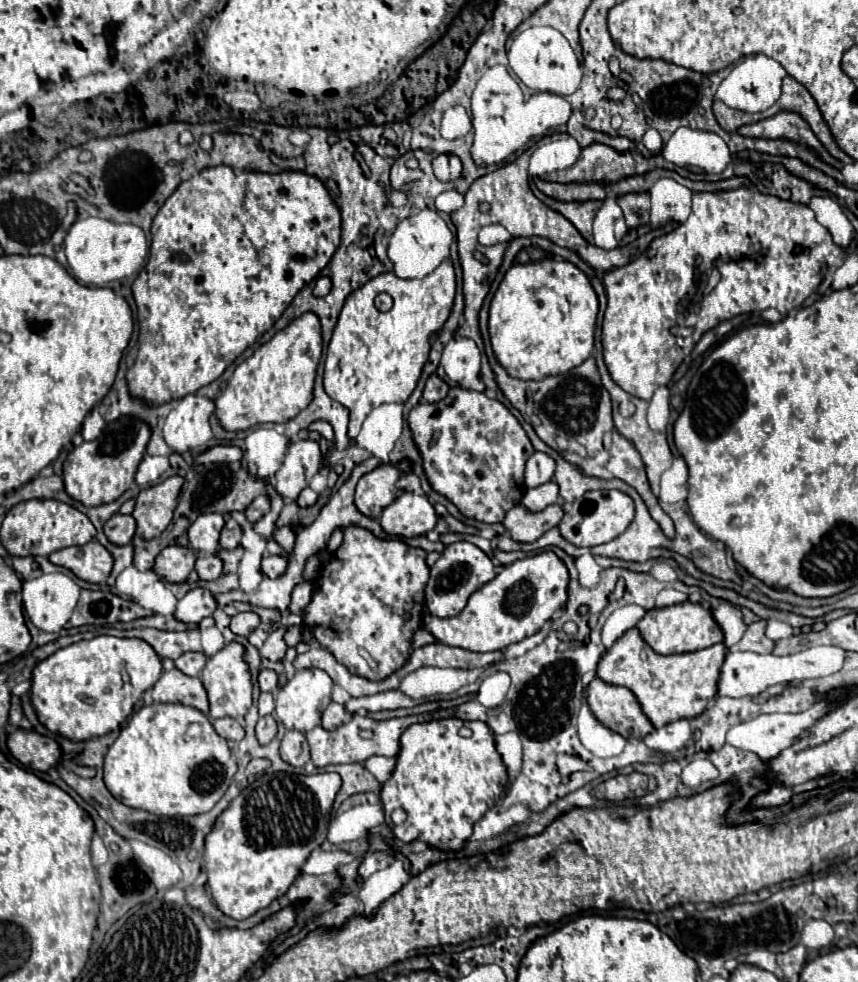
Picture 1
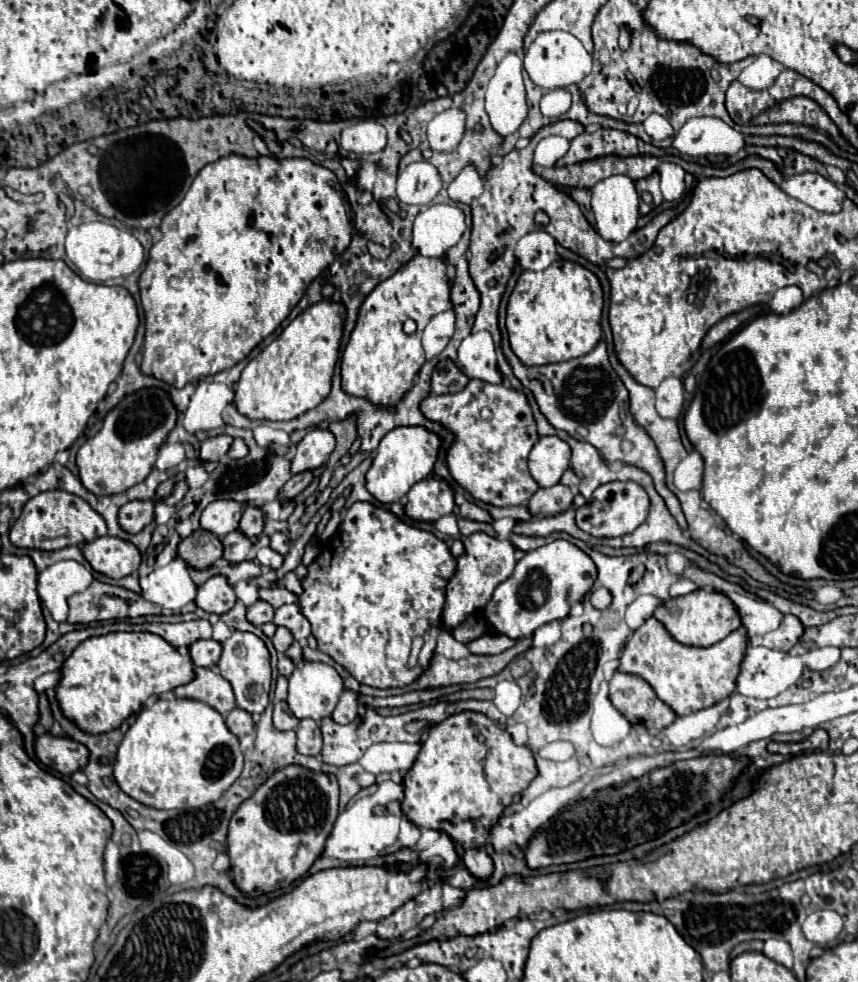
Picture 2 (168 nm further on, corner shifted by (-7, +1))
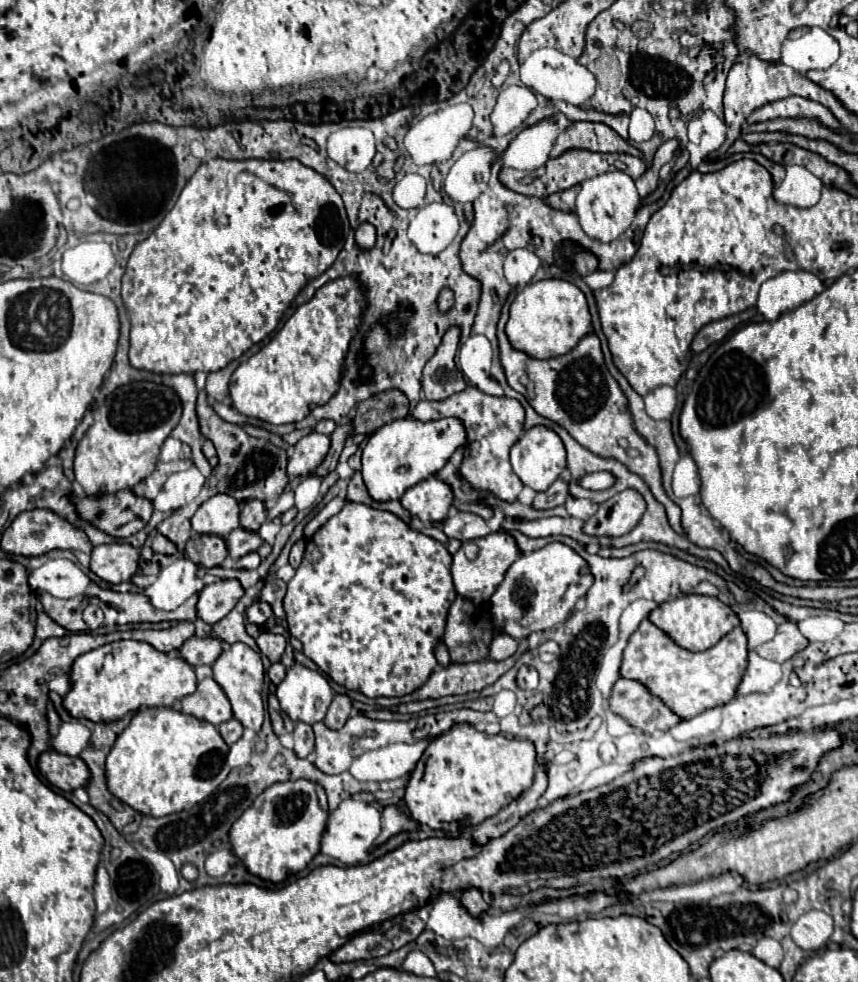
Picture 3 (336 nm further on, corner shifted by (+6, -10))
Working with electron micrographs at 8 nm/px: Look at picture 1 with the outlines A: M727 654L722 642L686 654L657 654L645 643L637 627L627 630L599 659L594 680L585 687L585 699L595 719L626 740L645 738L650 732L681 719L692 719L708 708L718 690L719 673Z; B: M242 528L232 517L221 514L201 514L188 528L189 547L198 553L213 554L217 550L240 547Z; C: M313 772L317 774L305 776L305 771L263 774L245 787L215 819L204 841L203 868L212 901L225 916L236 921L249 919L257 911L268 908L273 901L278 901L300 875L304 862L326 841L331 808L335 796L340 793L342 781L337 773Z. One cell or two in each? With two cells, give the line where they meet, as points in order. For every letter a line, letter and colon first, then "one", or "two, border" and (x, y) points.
A: two, border (595, 677), (608, 683), (626, 687), (638, 702), (639, 709), (655, 729)
B: two, border (226, 518), (219, 533), (218, 546), (220, 548)
C: one

